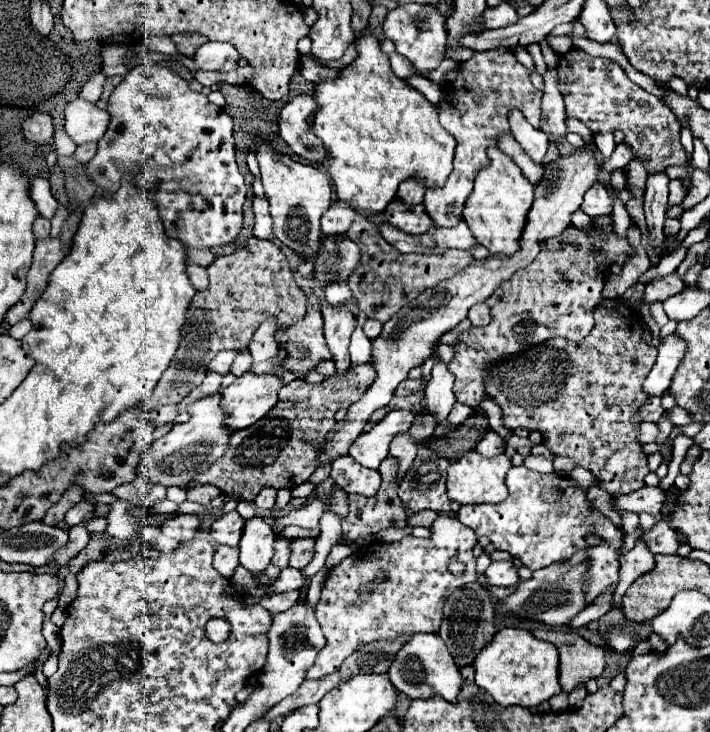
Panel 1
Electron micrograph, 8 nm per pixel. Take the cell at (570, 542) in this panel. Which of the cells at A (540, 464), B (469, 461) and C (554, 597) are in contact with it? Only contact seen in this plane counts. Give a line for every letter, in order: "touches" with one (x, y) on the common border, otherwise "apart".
A: touches (537, 471)
B: touches (494, 503)
C: touches (568, 560)

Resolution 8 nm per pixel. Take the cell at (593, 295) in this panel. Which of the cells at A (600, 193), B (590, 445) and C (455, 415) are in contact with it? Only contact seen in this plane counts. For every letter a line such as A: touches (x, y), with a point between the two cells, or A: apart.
A: touches (601, 216)
B: touches (540, 343)
C: touches (465, 404)

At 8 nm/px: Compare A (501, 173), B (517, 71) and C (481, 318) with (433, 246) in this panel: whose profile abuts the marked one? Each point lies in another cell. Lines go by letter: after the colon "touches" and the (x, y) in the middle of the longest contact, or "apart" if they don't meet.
A: touches (470, 230)
B: touches (447, 226)
C: apart

